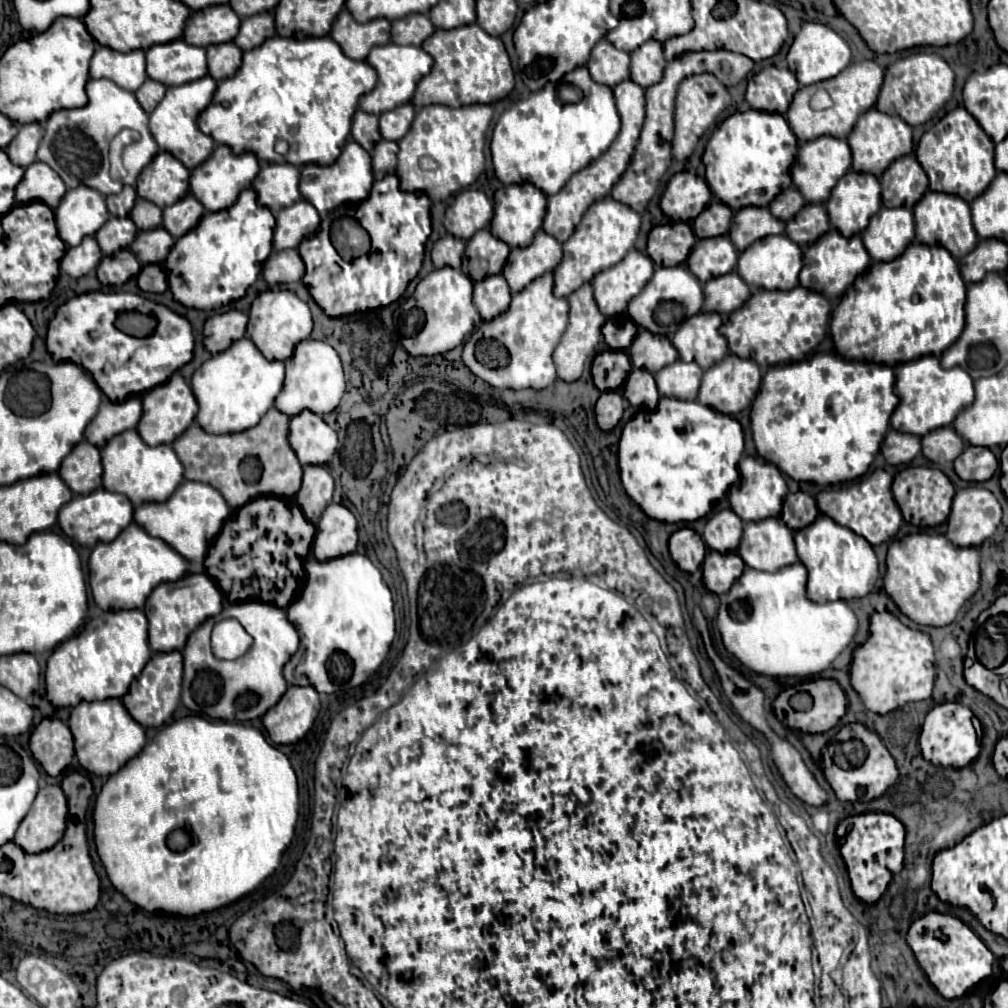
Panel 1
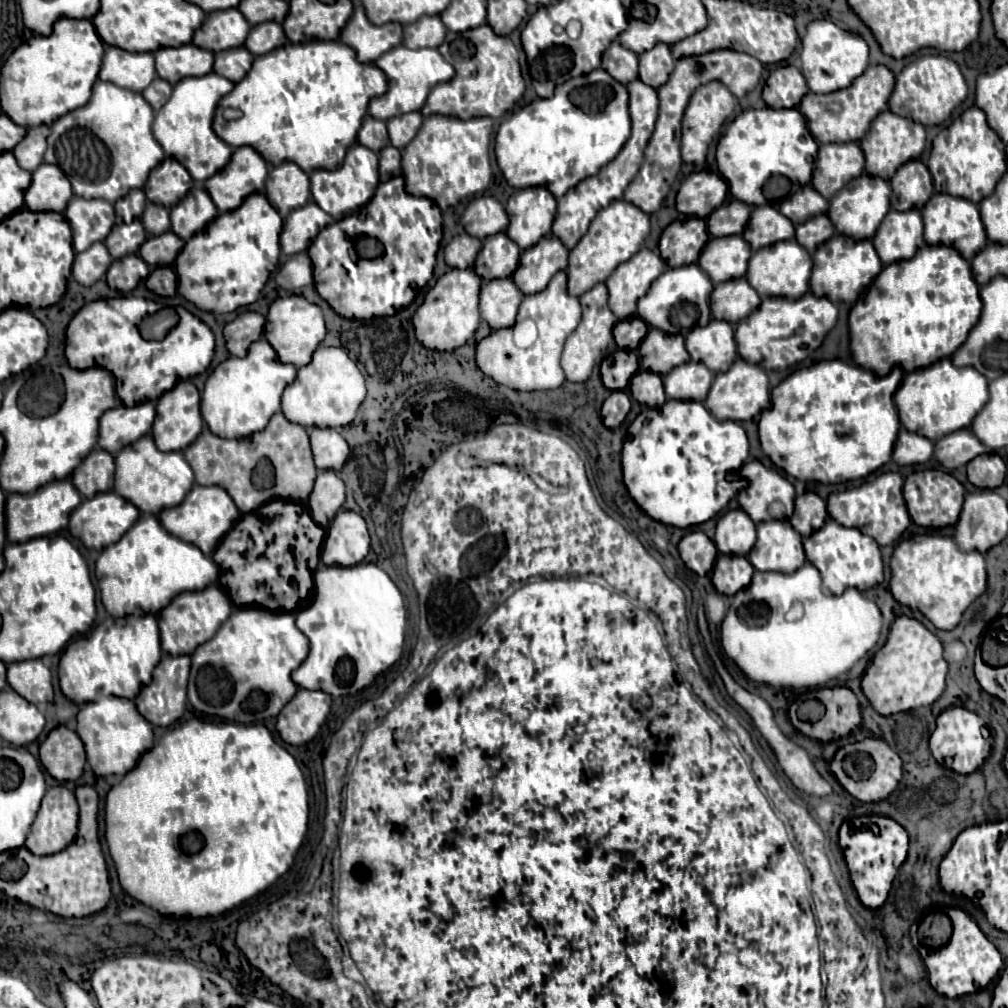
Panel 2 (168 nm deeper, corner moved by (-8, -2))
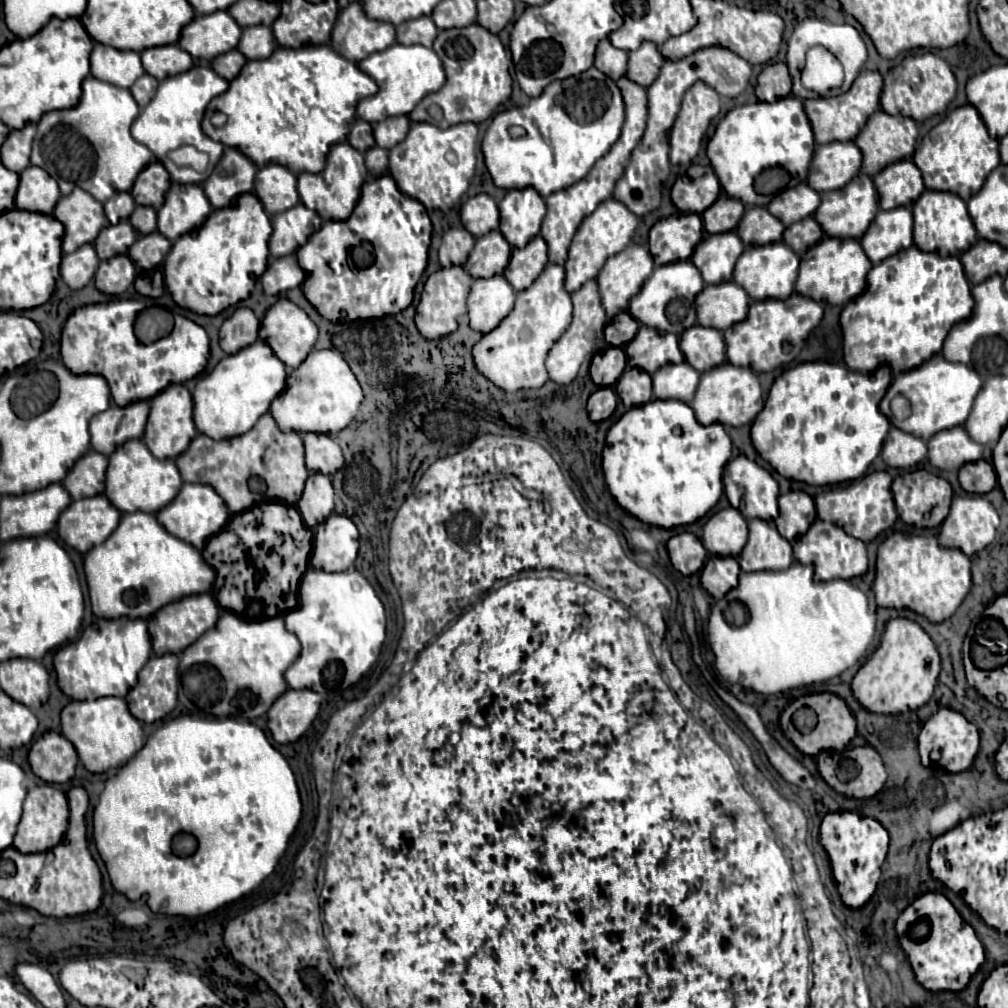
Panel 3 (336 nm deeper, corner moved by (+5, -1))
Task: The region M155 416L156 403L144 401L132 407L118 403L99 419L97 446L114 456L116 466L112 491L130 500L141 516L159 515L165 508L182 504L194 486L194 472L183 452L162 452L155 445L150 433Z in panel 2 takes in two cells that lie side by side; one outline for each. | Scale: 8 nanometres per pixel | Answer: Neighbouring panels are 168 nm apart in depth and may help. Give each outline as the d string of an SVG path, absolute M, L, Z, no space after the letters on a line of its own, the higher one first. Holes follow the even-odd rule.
M144 401L132 407L118 403L99 419L97 446L115 457L120 449L150 433L155 416L154 401Z
M151 433L120 449L114 457L114 464L116 469L112 491L130 500L141 516L159 515L165 508L182 504L184 496L194 486L194 472L186 457L183 457L183 452L162 452L155 445Z

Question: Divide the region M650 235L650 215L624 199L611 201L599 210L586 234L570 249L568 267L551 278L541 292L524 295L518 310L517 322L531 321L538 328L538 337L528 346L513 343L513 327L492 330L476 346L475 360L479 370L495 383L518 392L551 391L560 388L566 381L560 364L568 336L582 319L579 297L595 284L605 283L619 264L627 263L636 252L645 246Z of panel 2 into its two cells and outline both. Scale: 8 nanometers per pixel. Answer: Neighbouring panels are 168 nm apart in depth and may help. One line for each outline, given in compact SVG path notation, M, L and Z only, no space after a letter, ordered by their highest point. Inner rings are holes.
M624 199L611 201L609 206L597 212L586 234L569 251L566 268L568 294L580 297L595 284L605 283L619 264L627 263L627 260L645 246L648 235L650 235L650 215Z
M561 270L551 278L541 292L524 295L518 310L517 322L531 321L538 328L538 337L528 346L513 343L513 327L492 330L476 346L475 360L479 370L495 383L502 384L518 392L551 391L560 388L566 381L565 372L560 364L561 355L568 336L582 319L579 297L567 292L568 274Z

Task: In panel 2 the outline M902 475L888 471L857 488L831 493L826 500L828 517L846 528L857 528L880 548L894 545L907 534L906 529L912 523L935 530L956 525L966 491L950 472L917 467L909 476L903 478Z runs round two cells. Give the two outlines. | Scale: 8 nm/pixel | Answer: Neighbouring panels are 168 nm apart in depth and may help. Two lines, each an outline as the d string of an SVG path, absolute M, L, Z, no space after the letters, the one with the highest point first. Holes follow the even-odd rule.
M917 467L904 478L903 496L912 523L935 530L956 525L966 491L950 472Z
M888 471L876 476L871 482L864 482L861 486L857 486L857 488L854 487L843 492L831 493L826 500L828 517L831 517L832 520L846 528L857 528L862 534L870 536L872 540L875 540L880 548L890 544L894 545L901 537L907 534L906 529L912 524L903 496L904 478L902 475L902 473Z

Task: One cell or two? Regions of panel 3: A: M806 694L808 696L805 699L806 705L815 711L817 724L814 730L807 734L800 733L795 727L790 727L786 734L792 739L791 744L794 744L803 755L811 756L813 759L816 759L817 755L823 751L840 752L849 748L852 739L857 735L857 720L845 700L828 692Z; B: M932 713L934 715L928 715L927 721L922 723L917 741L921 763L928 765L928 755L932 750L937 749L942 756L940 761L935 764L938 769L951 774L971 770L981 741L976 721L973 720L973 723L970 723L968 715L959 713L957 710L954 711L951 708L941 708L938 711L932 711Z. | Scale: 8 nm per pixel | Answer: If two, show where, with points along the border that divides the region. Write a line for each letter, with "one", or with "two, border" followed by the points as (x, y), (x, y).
A: one
B: one

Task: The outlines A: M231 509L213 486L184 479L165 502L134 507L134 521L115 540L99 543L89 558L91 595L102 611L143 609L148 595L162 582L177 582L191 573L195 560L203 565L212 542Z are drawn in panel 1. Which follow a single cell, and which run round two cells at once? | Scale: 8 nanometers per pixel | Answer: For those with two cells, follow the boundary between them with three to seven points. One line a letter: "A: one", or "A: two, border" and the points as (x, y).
A: two, border (133, 521), (137, 522), (149, 533), (161, 537), (168, 542), (191, 565)

